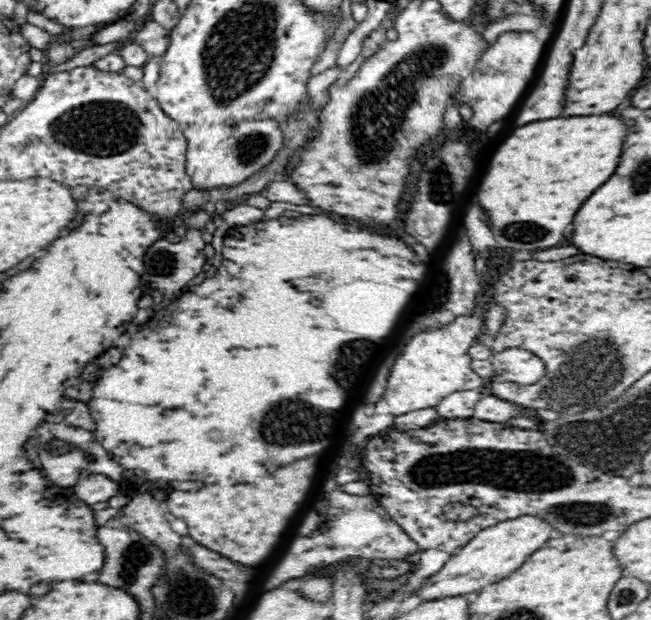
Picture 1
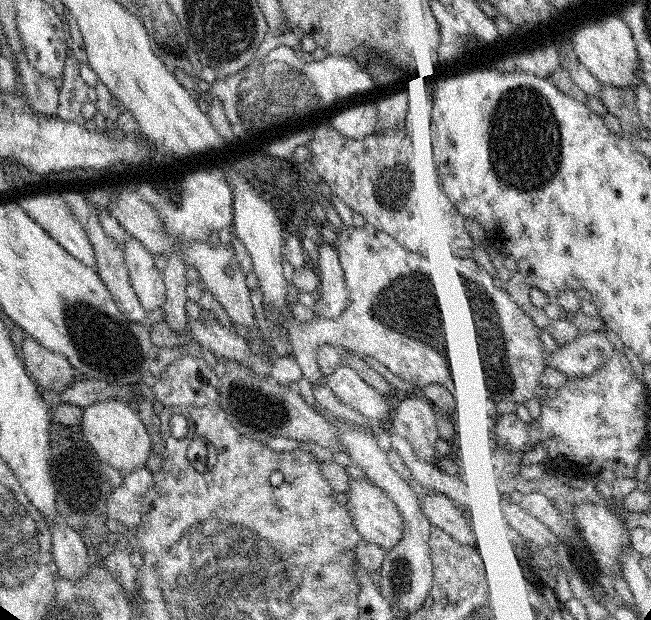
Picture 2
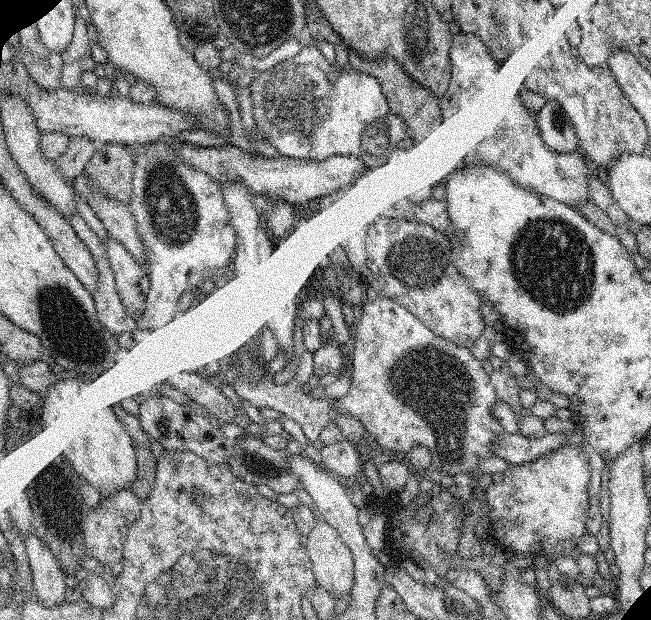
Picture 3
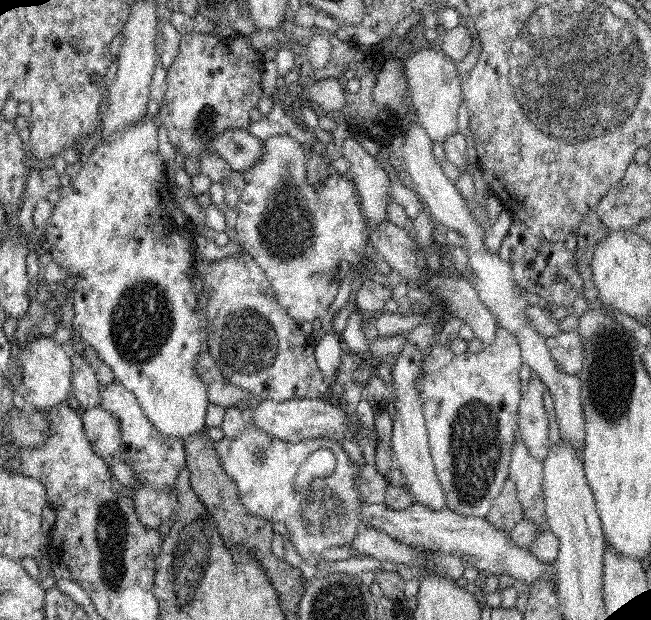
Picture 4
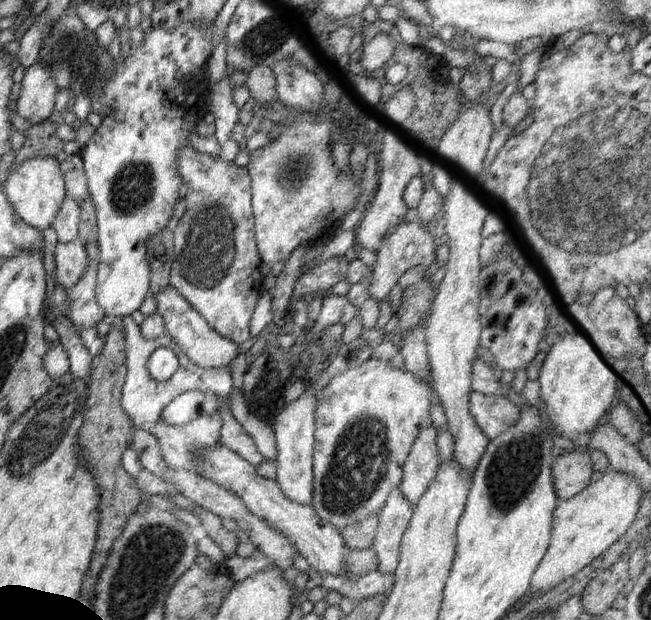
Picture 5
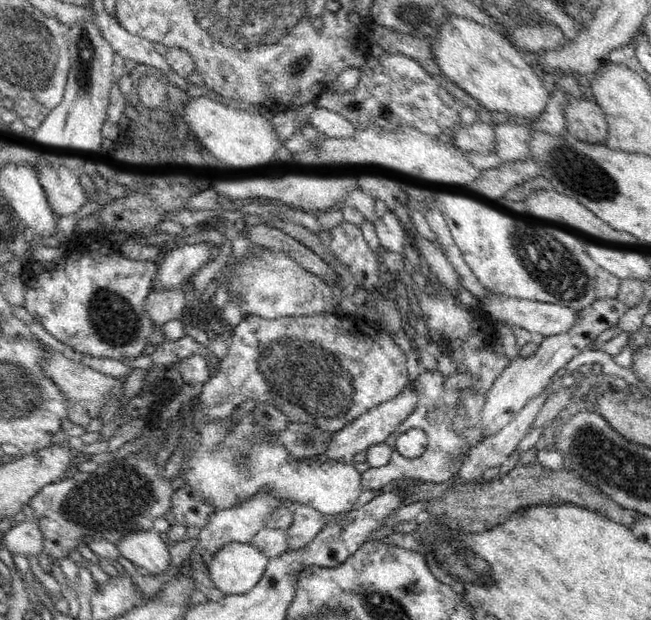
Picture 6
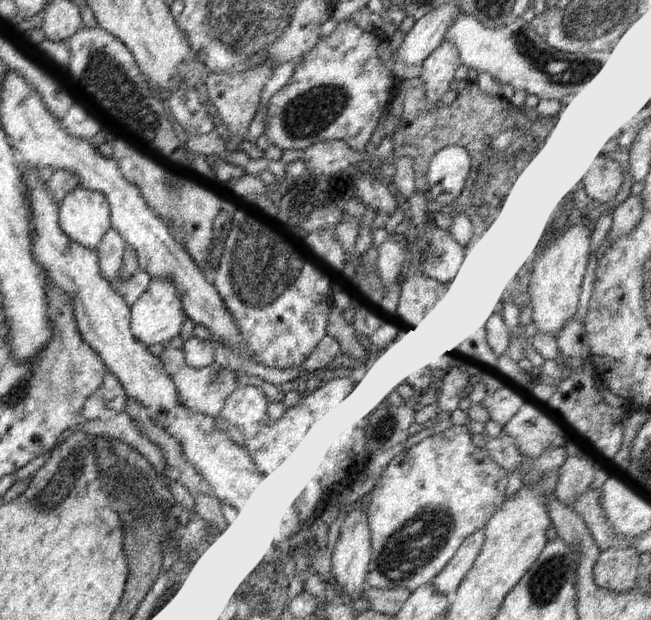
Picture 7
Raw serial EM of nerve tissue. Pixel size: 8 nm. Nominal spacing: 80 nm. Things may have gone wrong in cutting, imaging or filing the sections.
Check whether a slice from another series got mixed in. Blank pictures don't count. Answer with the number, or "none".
1

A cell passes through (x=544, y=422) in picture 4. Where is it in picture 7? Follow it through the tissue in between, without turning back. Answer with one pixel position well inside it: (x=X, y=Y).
(x=449, y=580)

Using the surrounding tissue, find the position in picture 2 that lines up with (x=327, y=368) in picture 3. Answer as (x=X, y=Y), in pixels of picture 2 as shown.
(x=310, y=285)

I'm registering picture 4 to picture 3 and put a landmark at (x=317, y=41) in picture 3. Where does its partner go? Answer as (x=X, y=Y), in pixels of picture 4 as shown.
(x=294, y=562)

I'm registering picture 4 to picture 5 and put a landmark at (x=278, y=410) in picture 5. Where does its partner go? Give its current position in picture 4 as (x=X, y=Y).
(x=385, y=439)

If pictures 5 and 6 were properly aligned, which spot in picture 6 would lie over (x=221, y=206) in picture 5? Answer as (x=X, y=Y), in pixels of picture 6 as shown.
(x=276, y=354)

